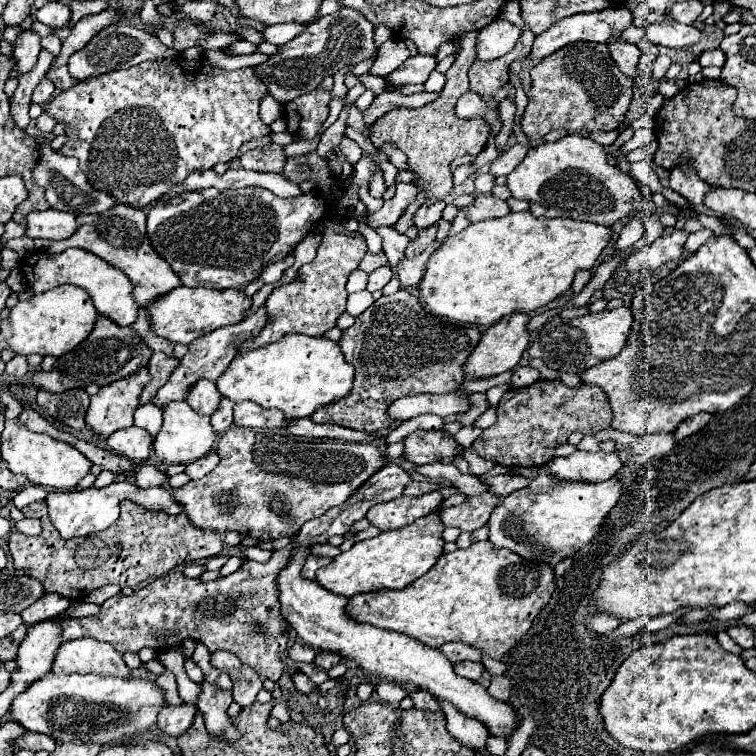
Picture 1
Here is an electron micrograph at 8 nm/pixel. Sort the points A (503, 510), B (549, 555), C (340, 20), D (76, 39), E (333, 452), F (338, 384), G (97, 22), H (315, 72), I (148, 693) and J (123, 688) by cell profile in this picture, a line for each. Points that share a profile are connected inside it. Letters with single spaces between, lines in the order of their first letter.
A B
C H
D G
E
F
I J

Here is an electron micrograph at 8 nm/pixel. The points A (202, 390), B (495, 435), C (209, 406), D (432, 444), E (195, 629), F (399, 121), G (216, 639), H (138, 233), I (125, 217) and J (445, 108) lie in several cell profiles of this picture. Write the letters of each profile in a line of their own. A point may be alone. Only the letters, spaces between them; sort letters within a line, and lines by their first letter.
A C
B
D
E G
F J
H I

